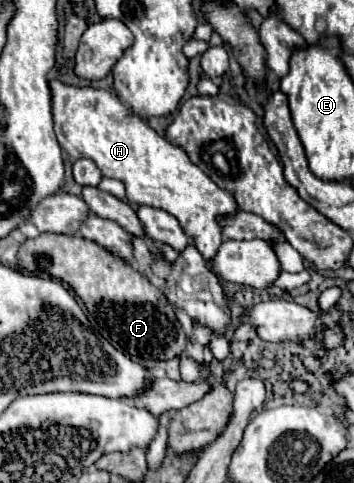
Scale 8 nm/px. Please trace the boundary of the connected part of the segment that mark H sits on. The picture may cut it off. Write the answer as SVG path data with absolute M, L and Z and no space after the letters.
M50 80L50 90L56 138L70 158L90 158L98 164L104 176L124 182L132 204L146 204L172 214L180 222L184 234L192 238L204 260L210 262L222 246L222 234L220 226L216 226L216 218L224 218L224 214L240 210L232 192L218 188L180 146L156 134L156 130L124 106L118 96L98 88L66 86L58 80Z

